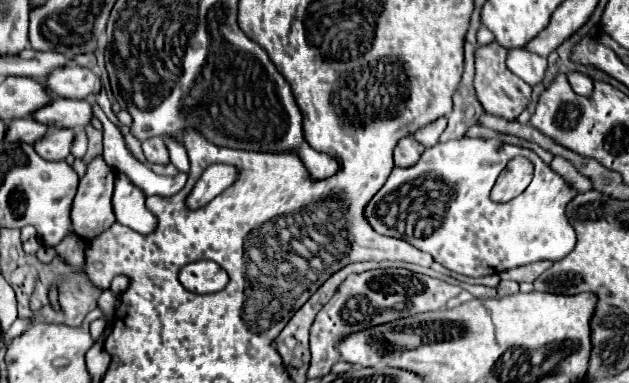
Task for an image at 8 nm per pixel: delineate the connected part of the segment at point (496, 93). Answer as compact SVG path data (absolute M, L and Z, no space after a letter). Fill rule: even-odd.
M490 42L486 46L478 46L474 52L476 58L476 76L474 76L474 88L476 88L476 96L484 108L484 112L494 114L494 116L502 116L506 120L516 120L522 110L528 106L530 96L532 96L532 88L518 76L514 76L512 72L508 72L506 68L506 56L508 56L508 48Z

